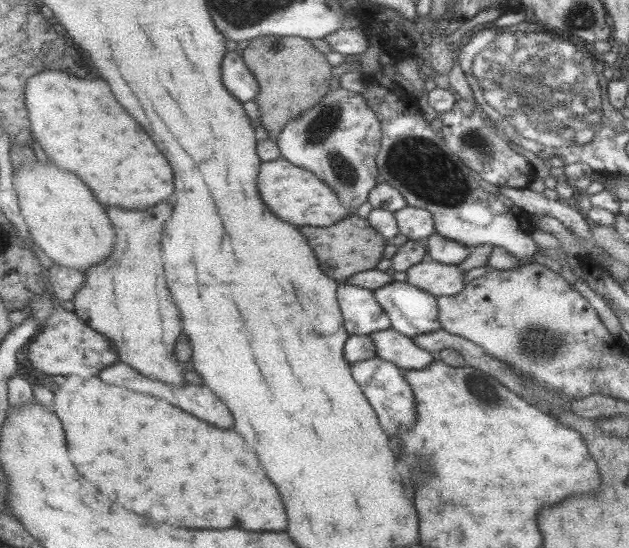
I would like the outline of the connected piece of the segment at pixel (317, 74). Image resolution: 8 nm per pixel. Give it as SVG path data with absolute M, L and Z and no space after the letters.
M268 35L250 39L247 43L241 55L258 86L258 93L253 100L259 111L255 124L266 130L269 140L275 141L288 120L301 116L326 95L332 68L324 54L313 48L305 38L272 38Z

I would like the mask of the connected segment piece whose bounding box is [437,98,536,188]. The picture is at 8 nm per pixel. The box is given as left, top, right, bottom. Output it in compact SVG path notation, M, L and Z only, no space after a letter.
M458 98L451 110L437 113L437 117L441 120L439 130L443 136L441 142L485 182L495 186L525 188L536 177L534 168L525 157L513 152L505 138L498 135L494 128L485 124L481 118L481 110L474 99Z

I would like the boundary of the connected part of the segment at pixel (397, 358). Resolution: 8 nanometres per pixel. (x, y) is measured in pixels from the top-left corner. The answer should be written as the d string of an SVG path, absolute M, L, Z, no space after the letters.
M391 327L368 334L374 346L375 357L392 362L401 369L419 370L427 366L434 354L417 346L408 336Z

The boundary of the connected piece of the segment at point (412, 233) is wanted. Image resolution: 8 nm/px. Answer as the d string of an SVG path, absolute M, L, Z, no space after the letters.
M405 205L394 212L398 234L403 234L407 239L420 241L434 232L432 214L422 208Z

